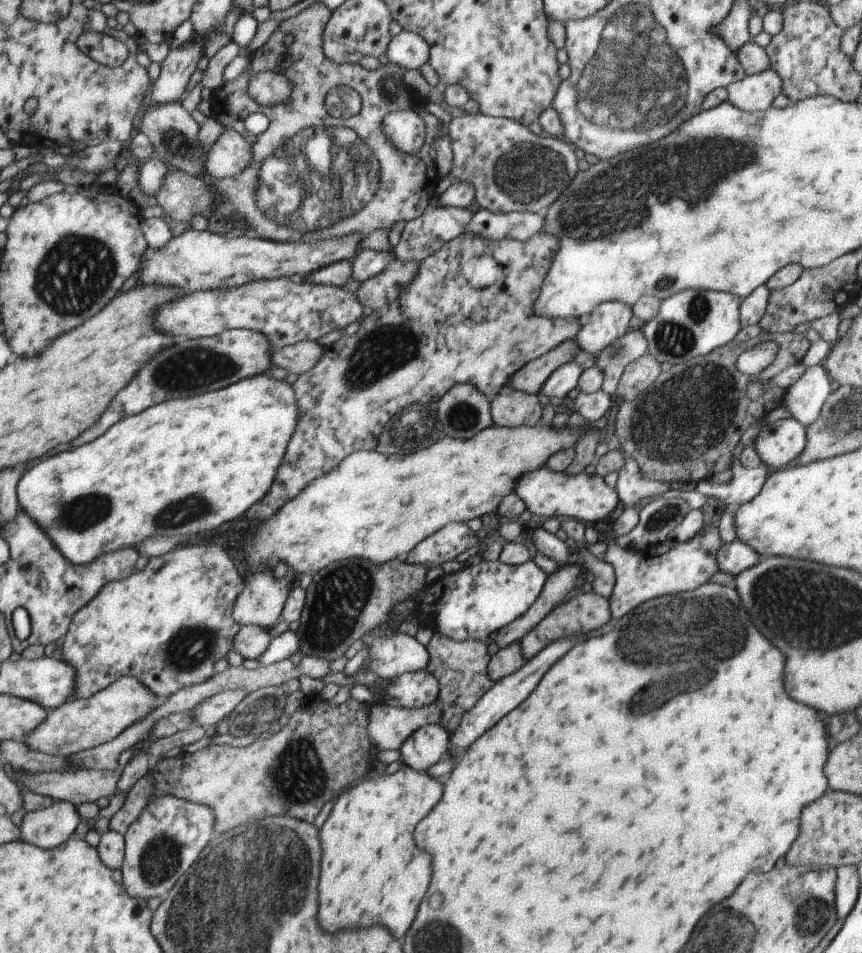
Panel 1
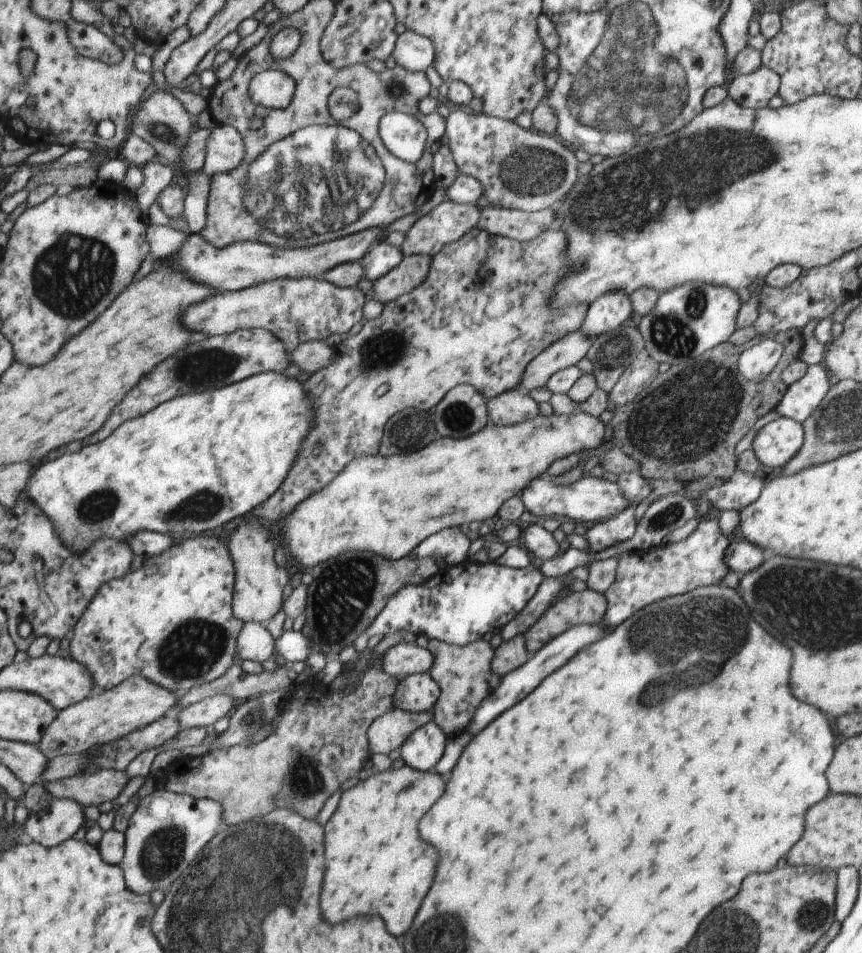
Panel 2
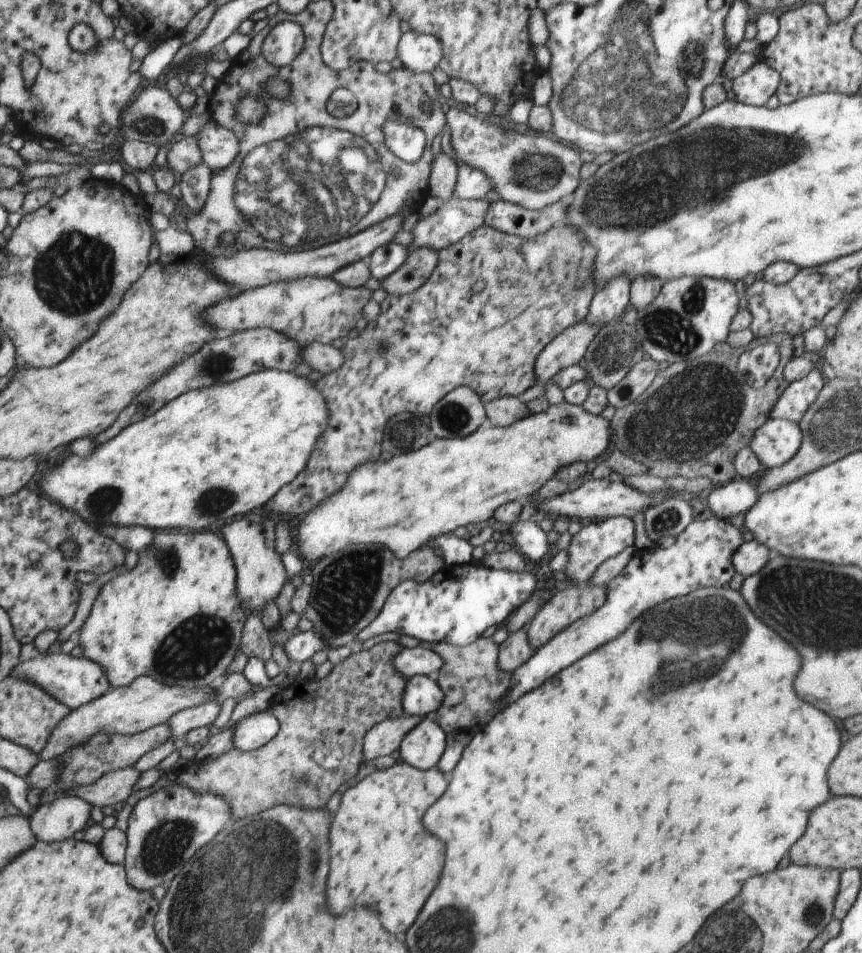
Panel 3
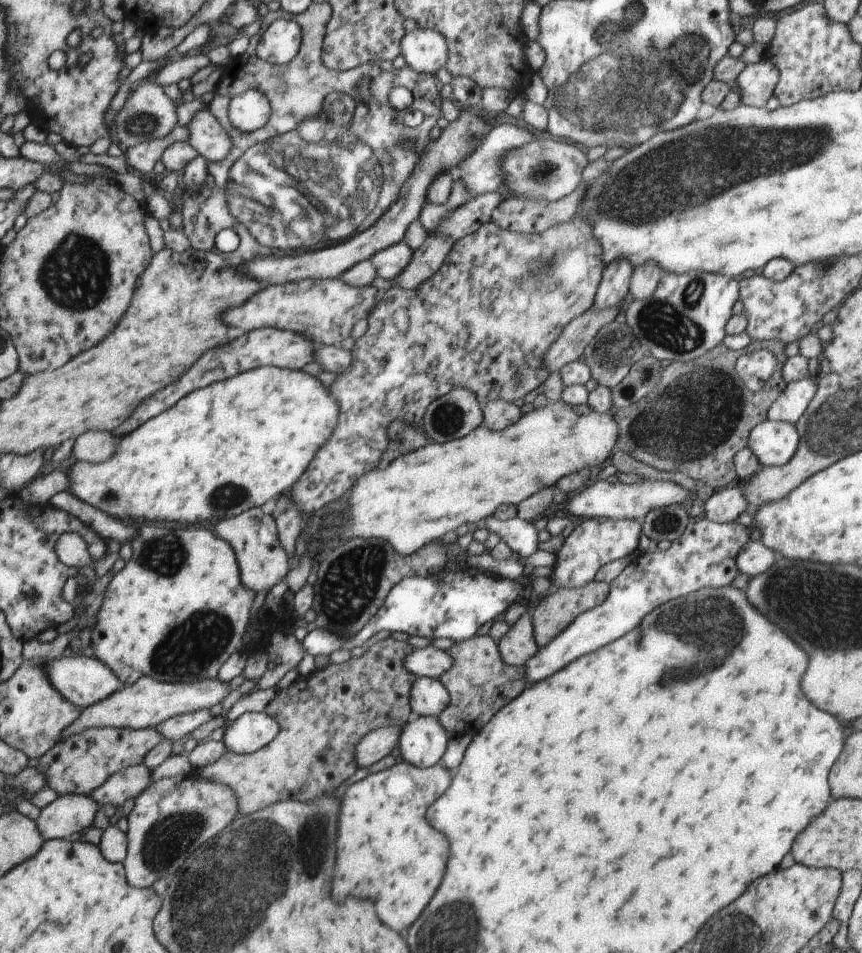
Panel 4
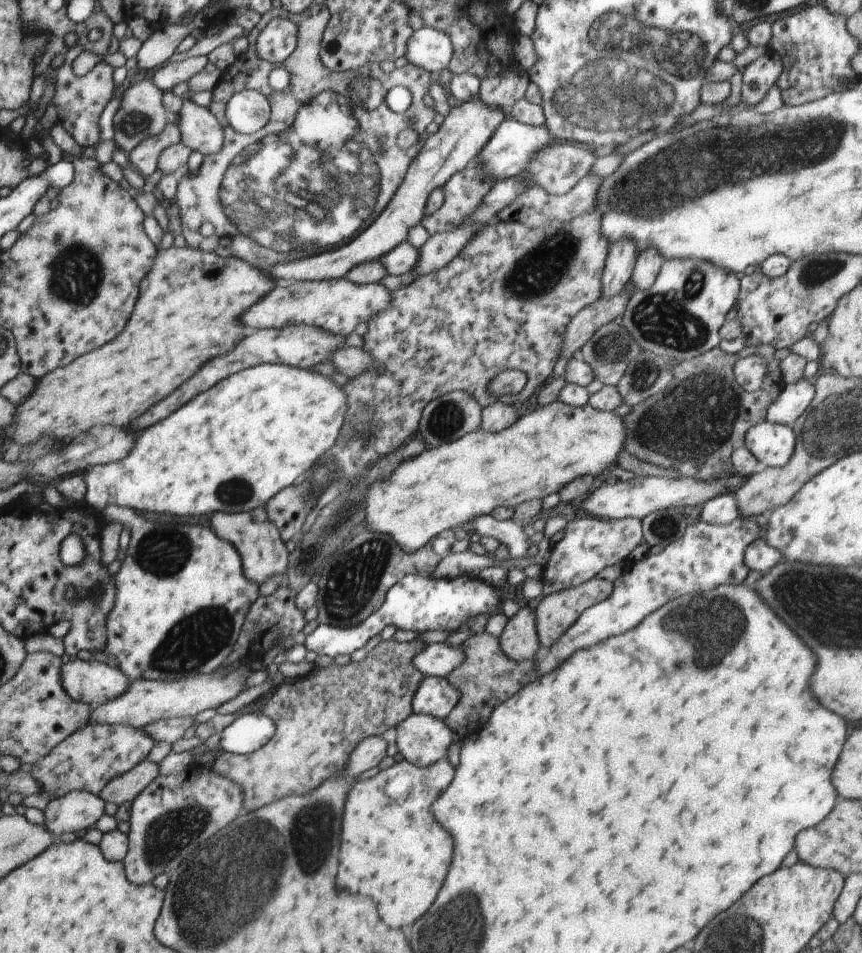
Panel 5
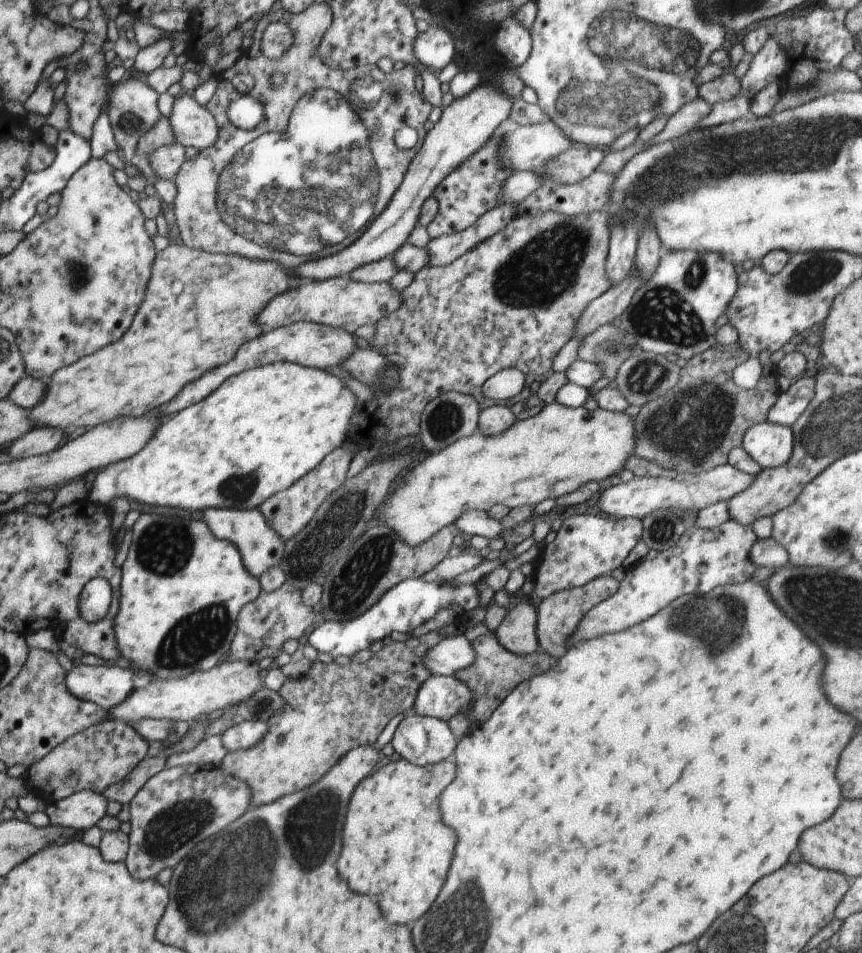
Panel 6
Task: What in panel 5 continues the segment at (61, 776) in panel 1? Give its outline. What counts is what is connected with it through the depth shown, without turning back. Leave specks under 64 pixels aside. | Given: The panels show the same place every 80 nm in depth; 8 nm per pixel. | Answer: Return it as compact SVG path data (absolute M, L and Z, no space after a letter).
M147 758L140 761L134 769L114 777L99 794L106 802L117 805L134 801L143 790L159 775L159 763L150 762Z

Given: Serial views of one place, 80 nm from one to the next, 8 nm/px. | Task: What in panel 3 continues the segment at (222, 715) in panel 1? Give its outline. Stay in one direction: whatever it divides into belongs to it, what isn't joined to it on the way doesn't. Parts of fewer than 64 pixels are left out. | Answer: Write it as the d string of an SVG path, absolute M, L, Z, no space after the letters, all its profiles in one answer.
M212 700L206 704L173 714L167 720L167 725L171 728L172 738L180 739L198 727L210 727L219 712L220 706L217 704L217 700Z

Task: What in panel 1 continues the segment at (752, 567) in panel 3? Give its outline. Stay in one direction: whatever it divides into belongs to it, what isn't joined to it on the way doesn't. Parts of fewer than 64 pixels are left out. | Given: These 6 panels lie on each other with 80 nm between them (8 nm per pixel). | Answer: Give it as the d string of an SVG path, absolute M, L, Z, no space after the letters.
M738 539L730 543L723 543L716 552L718 570L734 578L744 570L755 566L761 559L760 555L756 554L748 544L742 544Z

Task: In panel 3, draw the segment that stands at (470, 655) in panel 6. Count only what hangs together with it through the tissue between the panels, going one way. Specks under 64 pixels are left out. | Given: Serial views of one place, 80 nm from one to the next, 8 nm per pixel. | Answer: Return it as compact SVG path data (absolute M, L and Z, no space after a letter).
M420 646L404 647L393 659L393 665L406 678L414 675L435 677L443 667L443 660L434 649L426 649Z

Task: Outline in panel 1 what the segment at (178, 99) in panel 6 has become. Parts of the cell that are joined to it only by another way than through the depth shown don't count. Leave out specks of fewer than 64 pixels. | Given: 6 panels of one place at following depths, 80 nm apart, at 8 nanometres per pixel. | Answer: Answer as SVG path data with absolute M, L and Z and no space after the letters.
M226 127L206 156L206 175L210 180L236 178L252 164L252 146L236 130Z

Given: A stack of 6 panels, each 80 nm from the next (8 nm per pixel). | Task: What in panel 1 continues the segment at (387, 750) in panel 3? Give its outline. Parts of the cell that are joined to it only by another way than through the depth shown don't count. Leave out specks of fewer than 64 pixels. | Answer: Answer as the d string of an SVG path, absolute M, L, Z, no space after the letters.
M437 700L419 709L389 707L377 703L371 707L367 730L375 752L400 751L415 730L430 723L438 723L441 719Z

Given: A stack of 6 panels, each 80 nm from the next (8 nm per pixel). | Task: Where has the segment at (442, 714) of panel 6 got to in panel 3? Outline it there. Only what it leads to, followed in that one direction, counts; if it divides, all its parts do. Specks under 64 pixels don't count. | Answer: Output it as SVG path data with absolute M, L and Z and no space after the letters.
M414 675L408 678L402 704L406 716L432 717L440 708L445 694L435 677Z

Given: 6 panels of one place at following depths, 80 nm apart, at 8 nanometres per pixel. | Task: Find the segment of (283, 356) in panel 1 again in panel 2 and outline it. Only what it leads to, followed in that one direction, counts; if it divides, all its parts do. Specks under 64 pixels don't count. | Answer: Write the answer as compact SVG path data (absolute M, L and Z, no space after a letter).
M309 341L296 346L292 351L288 350L288 356L290 356L290 364L296 365L300 368L300 372L306 372L308 374L316 373L318 370L322 370L326 366L330 366L334 362L333 348L327 346L324 341Z

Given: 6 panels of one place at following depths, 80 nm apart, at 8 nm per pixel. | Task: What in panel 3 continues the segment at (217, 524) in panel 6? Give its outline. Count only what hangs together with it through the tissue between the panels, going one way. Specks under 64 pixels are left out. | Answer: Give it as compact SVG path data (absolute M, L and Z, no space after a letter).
M250 511L250 514L244 514L242 518L221 528L237 570L237 595L246 612L256 611L261 614L264 604L277 598L284 584L288 582L282 554L276 550L275 525L265 512Z

